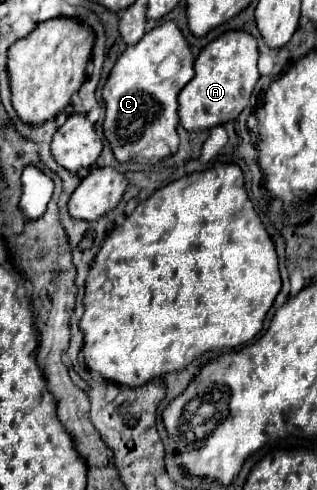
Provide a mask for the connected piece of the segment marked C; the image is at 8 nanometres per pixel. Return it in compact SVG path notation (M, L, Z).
M164 21L150 29L136 45L128 45L118 57L102 89L106 101L104 135L118 161L158 161L178 147L178 93L194 77L194 55L176 21Z

